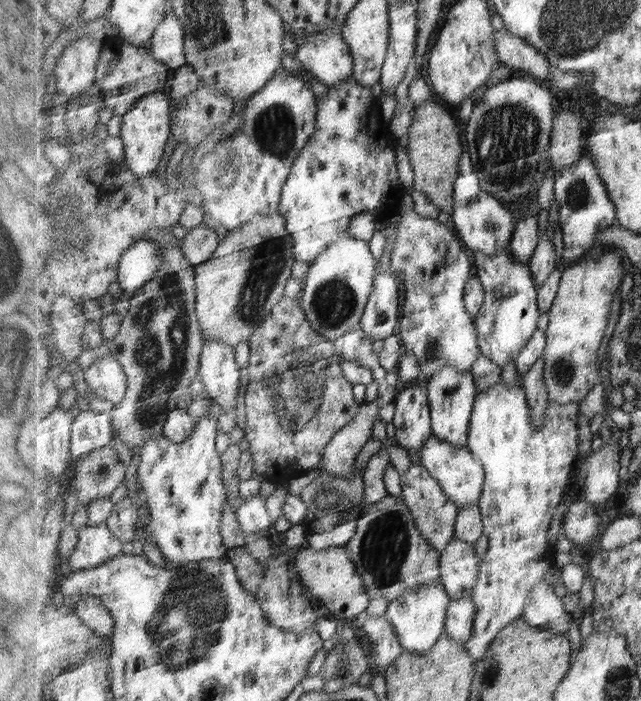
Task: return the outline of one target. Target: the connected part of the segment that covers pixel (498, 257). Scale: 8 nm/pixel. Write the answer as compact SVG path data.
M511 246L498 252L495 256L487 256L482 252L473 252L475 258L475 274L483 283L486 296L483 307L479 314L475 316L476 329L478 332L478 342L482 354L488 356L499 368L503 368L507 362L517 360L517 357L523 352L523 349L539 328L537 328L537 320L539 320L540 306L538 305L538 286L535 284L531 276L530 266L517 262L511 252Z

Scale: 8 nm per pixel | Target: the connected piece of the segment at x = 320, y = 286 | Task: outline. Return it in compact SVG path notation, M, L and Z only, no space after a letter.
M349 234L330 242L329 249L308 267L300 304L312 327L331 342L360 326L369 298L376 284L377 260L373 258L369 244Z

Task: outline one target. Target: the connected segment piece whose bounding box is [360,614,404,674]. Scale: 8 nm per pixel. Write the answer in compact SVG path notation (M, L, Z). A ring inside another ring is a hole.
M386 615L367 619L360 618L361 630L365 632L375 653L375 672L383 674L391 663L403 654L403 646Z

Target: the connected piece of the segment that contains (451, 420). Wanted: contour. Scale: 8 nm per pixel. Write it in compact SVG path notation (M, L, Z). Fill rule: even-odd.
M448 364L432 376L427 387L434 436L455 447L467 447L474 402L478 397L474 376L471 372L459 372L452 364Z

